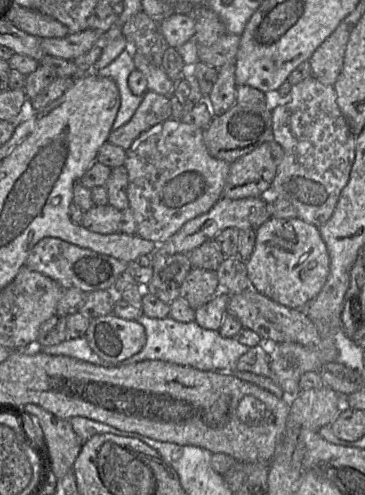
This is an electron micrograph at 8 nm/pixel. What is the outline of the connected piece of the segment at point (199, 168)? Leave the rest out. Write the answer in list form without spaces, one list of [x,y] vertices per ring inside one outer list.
[[[167,119],[143,132],[126,150],[124,167],[128,173],[127,196],[133,212],[136,235],[160,244],[174,235],[187,221],[208,212],[221,198],[230,163],[212,157],[203,142],[203,130],[179,119]]]

